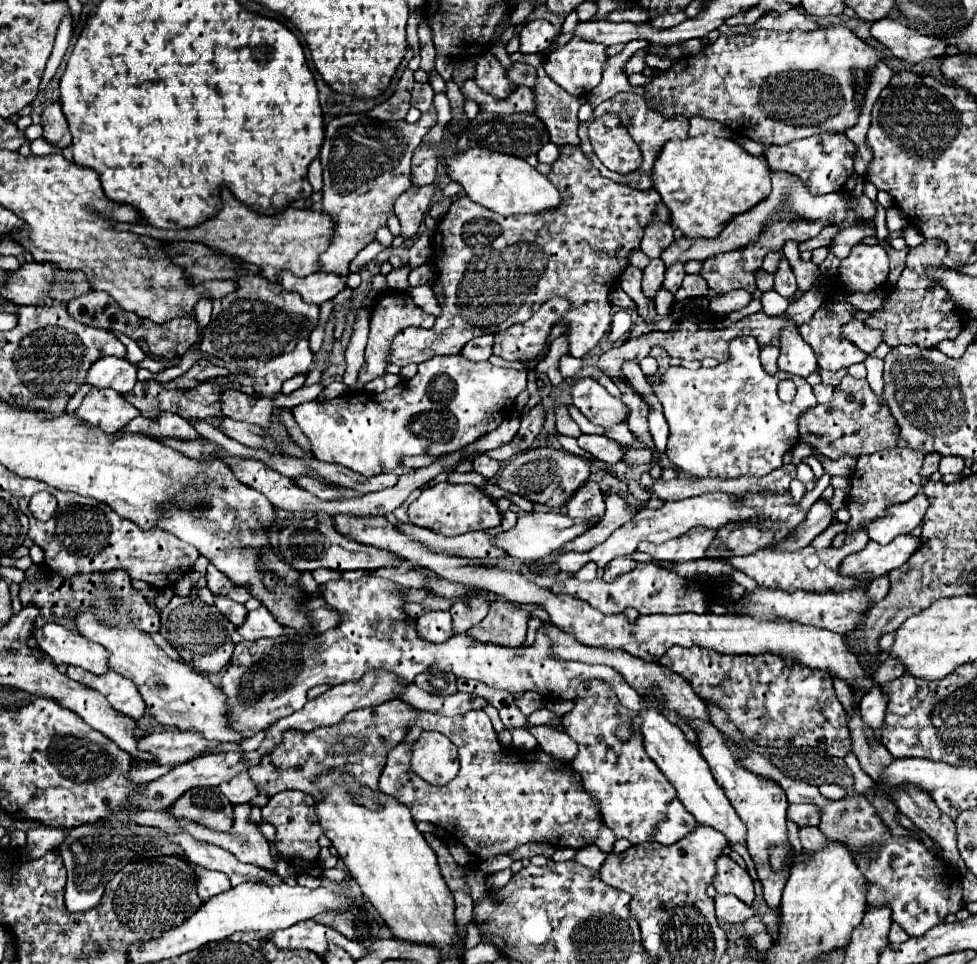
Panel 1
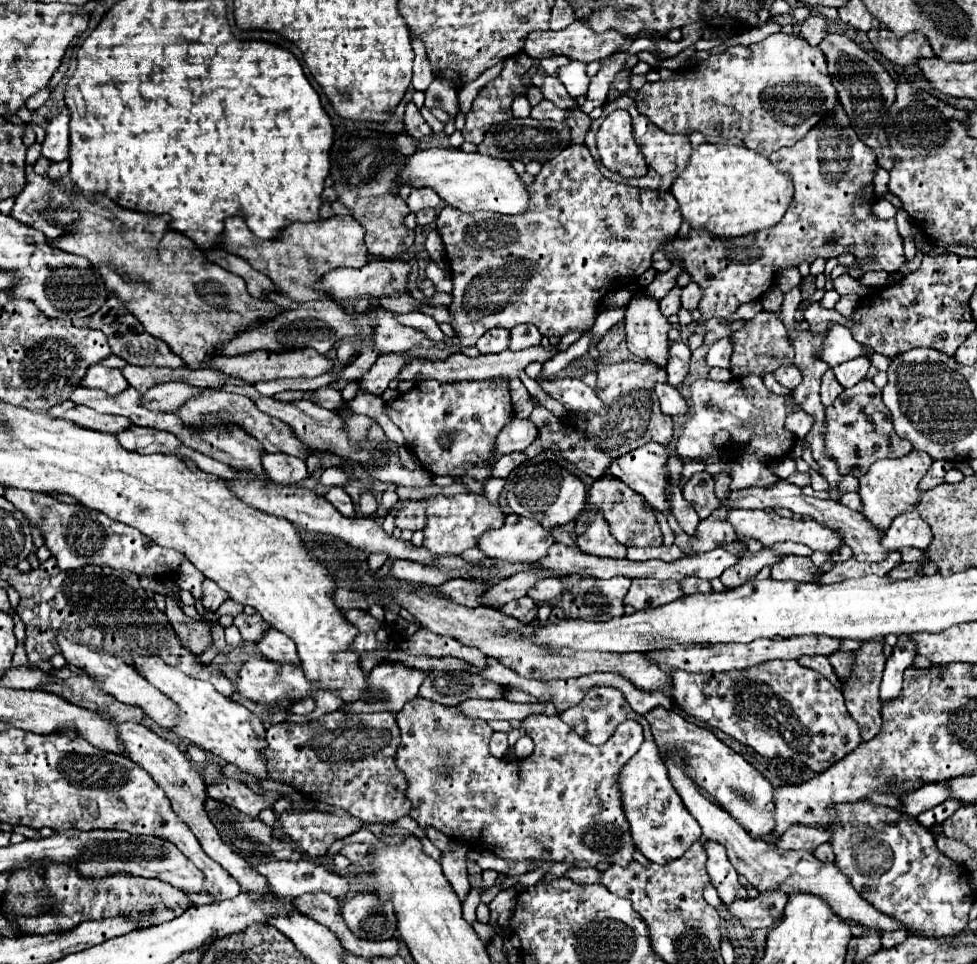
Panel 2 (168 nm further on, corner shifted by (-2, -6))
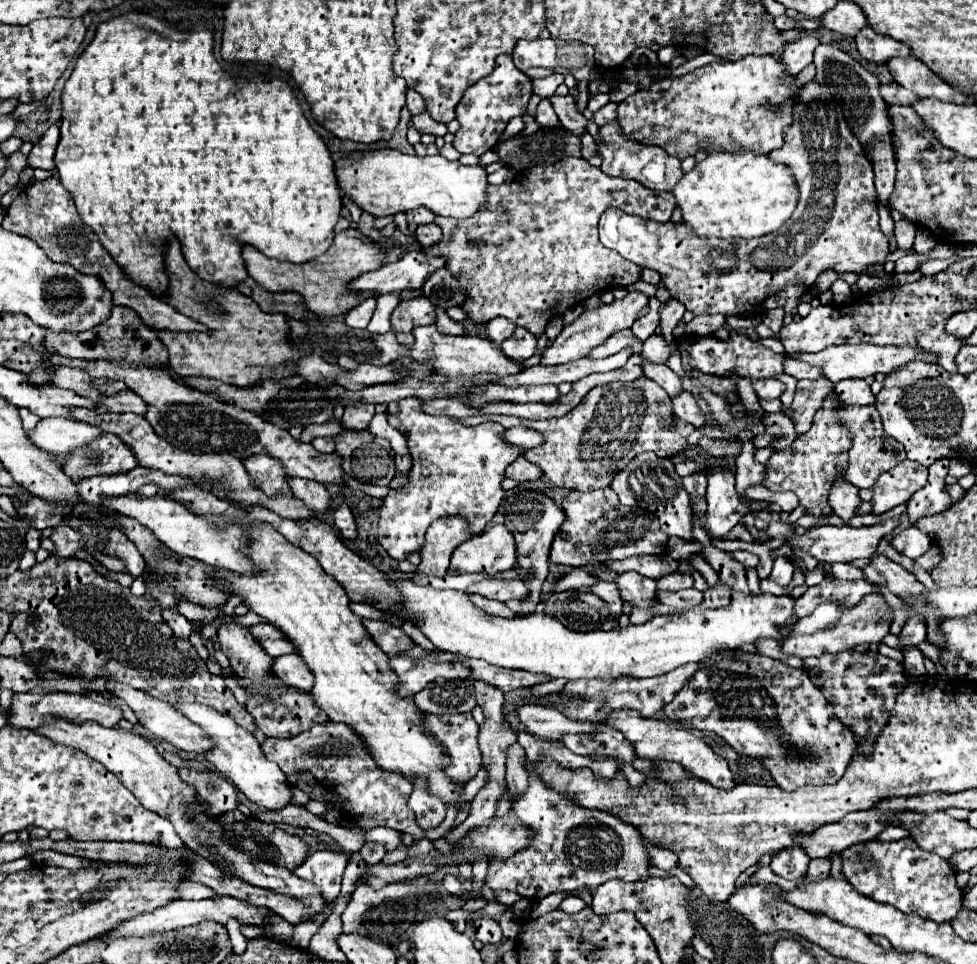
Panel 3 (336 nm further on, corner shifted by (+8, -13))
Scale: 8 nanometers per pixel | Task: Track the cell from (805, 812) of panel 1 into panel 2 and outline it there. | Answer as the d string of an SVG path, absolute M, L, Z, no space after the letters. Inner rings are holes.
M793 825L783 833L777 847L781 851L809 851L813 853L815 847L827 843L827 835L831 831L823 831L821 827L807 827L807 825Z

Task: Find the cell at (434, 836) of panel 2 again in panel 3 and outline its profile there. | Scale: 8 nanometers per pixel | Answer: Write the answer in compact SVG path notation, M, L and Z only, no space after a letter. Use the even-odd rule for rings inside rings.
M323 722L313 728L293 736L293 738L267 738L261 744L261 750L267 760L275 762L285 776L295 772L311 772L313 778L327 788L333 788L333 794L339 796L339 808L361 828L387 826L403 834L411 834L415 840L425 838L413 818L413 812L407 808L407 798L413 790L411 782L397 772L389 772L377 766L375 758L369 754L365 740L343 722Z

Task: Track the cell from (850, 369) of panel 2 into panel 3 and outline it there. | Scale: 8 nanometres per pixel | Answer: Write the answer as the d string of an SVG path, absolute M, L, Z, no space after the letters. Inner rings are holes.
M845 378L835 384L835 394L843 404L873 404L875 396L861 378Z

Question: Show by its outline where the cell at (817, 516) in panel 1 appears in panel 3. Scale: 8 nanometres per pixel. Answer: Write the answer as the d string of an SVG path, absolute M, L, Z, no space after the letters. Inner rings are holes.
M719 582L717 586L711 586L711 588L705 590L703 606L711 606L711 608L727 606L729 604L729 598L731 598L731 588L725 582Z

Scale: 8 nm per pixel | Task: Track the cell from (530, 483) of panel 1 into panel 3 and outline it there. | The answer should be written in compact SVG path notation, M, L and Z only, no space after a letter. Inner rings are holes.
M521 490L503 500L503 516L505 516L505 526L513 532L517 542L517 556L519 556L517 568L523 574L531 574L537 580L545 580L545 576L549 574L551 542L557 530L561 528L561 524L565 522L565 512L547 494L539 490Z

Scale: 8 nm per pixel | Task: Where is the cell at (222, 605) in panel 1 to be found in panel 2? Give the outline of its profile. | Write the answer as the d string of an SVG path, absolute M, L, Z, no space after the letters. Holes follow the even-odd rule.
M237 615L235 617L235 627L241 631L241 637L245 641L251 641L251 643L259 643L259 639L263 639L263 631L267 629L273 629L269 623L263 623L263 619L259 619L259 615Z

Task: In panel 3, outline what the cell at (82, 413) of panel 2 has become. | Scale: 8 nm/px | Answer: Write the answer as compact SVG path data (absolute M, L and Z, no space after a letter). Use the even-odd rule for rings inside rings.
M43 418L31 432L27 432L35 446L51 454L71 452L83 444L89 444L101 434L103 432L97 426L65 418Z

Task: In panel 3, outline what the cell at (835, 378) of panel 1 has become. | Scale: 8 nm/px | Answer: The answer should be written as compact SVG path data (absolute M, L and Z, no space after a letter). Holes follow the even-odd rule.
M821 376L817 380L799 380L797 392L793 398L793 422L797 434L805 434L811 428L813 416L823 406L825 398L833 394L833 382L829 378Z

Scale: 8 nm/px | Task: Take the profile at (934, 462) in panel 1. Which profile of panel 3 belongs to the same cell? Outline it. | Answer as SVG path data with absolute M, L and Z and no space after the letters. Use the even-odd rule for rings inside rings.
M943 458L941 462L935 462L929 466L929 480L927 484L917 490L911 500L907 502L907 514L911 524L915 524L917 518L927 514L937 514L939 510L945 510L951 506L951 498L945 490L945 476L947 476L949 460Z

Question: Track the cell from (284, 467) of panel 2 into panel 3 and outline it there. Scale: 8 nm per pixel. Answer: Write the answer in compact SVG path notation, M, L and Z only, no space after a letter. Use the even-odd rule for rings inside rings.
M287 478L289 488L293 494L297 494L297 498L301 498L307 506L313 506L313 510L317 512L327 512L329 510L329 492L323 484L315 482L315 480L307 480L307 478Z

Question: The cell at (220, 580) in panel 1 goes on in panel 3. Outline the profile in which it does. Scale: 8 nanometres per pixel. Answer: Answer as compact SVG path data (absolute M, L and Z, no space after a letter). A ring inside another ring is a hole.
M183 598L177 608L179 608L179 612L181 612L187 620L193 620L193 622L211 622L211 620L217 616L217 608L199 606L199 604L193 604L193 602L187 600L187 598Z

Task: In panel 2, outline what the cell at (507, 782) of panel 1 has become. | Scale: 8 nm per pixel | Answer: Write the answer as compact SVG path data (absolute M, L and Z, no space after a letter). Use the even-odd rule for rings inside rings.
M415 697L411 699L399 713L397 713L397 725L401 729L401 747L397 753L397 767L407 775L407 799L413 803L411 809L411 817L419 823L419 827L435 827L439 831L443 831L449 839L455 839L467 847L475 847L475 849L493 849L495 855L499 855L505 861L535 861L537 865L541 865L543 861L549 863L557 863L557 861L565 861L571 863L573 867L595 867L597 863L605 861L605 863L615 863L615 865L627 865L633 861L633 853L635 853L635 843L631 843L631 831L627 827L627 819L623 815L623 803L621 803L621 795L619 795L619 785L617 785L617 775L623 769L623 765L639 751L641 743L643 743L643 731L641 725L635 721L627 721L623 725L617 727L617 731L613 733L613 737L595 747L589 745L585 739L581 739L567 723L563 723L559 717L545 717L545 715L531 715L524 721L521 726L528 732L532 738L535 751L531 753L531 757L527 759L515 759L515 761L503 761L503 759L495 759L489 753L489 739L493 735L493 729L483 723L483 719L467 719L467 715L459 713L455 707L443 707L439 703L431 703L423 697Z

